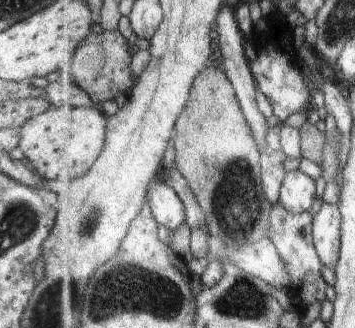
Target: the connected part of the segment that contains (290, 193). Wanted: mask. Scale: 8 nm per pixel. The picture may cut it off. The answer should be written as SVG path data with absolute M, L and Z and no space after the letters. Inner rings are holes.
M303 170L289 171L283 186L281 202L289 212L296 215L309 212L319 198L317 184L319 182Z

